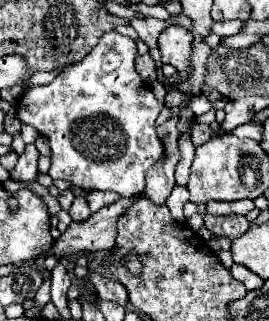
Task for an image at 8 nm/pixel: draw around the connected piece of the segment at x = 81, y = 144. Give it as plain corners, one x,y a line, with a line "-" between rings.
108,32
100,38
96,50
78,62
76,66
64,68
50,84
30,88
22,94
18,102
18,118
34,126
40,134
50,140
50,170
52,178
70,180
82,190
114,190
120,196
128,198
144,190
146,170
150,170
158,160
164,158
164,144
156,134
156,118
164,108
150,90
148,84
142,82
134,68
136,42
118,32

